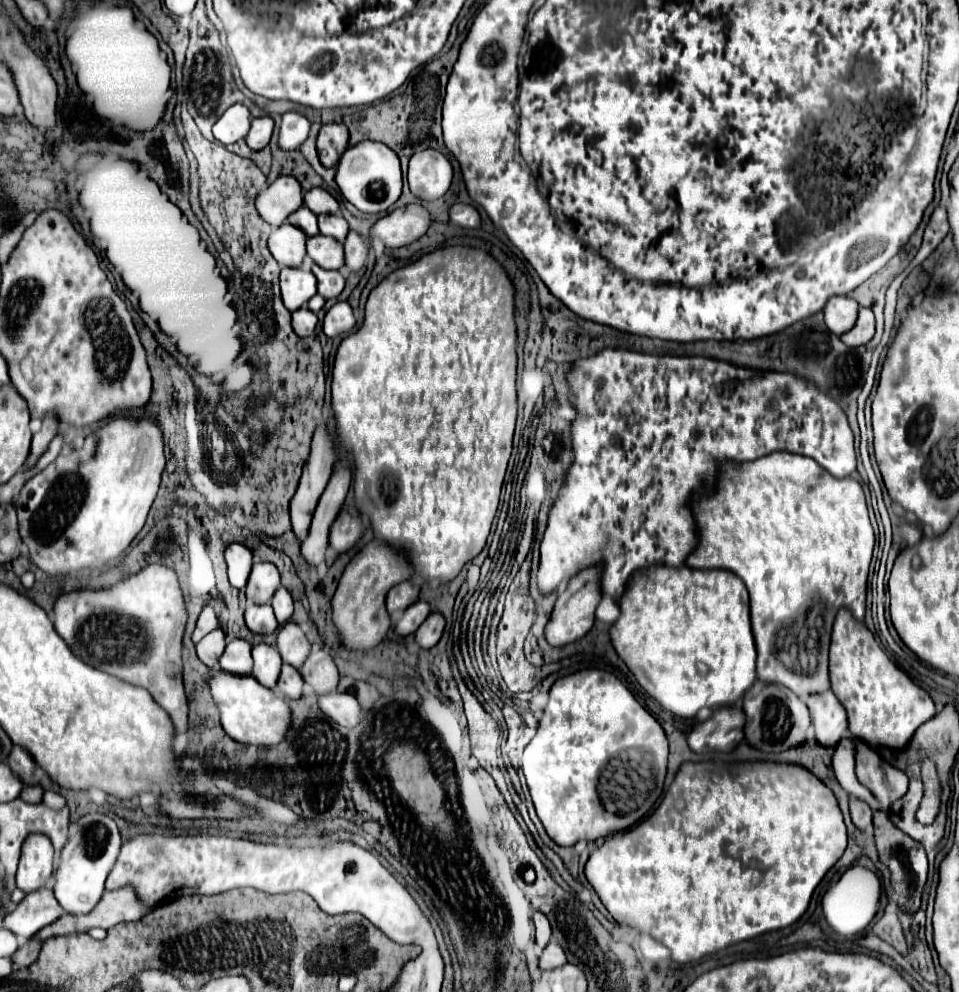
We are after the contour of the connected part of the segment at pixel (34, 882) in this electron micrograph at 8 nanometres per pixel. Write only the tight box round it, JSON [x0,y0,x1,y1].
[17,834,53,894]

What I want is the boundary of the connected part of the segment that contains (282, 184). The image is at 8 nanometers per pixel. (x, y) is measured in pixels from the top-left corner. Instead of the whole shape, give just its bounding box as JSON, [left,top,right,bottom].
[257,176,303,226]

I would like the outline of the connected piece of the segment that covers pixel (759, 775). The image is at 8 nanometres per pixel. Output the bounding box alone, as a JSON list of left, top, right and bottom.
[585,762,847,964]

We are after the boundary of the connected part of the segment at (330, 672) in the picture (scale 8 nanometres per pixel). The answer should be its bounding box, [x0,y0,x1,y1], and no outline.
[299,650,341,694]

